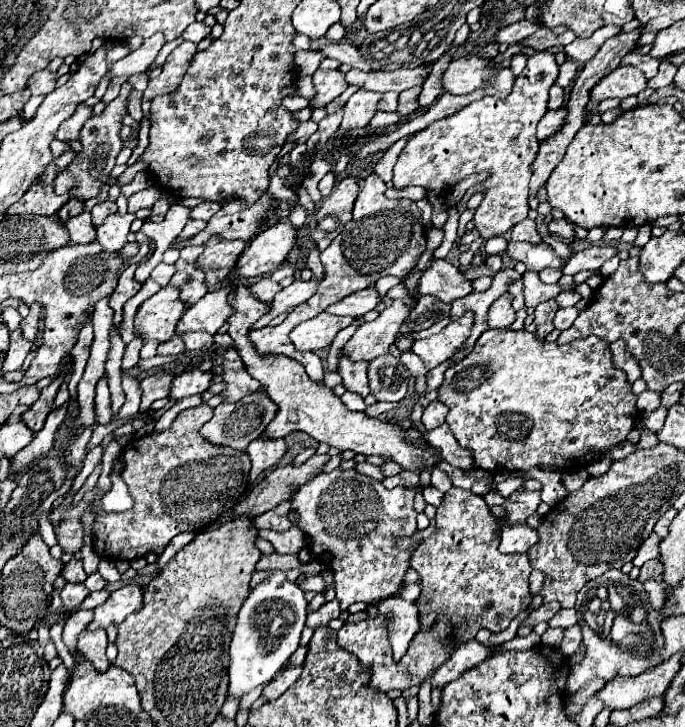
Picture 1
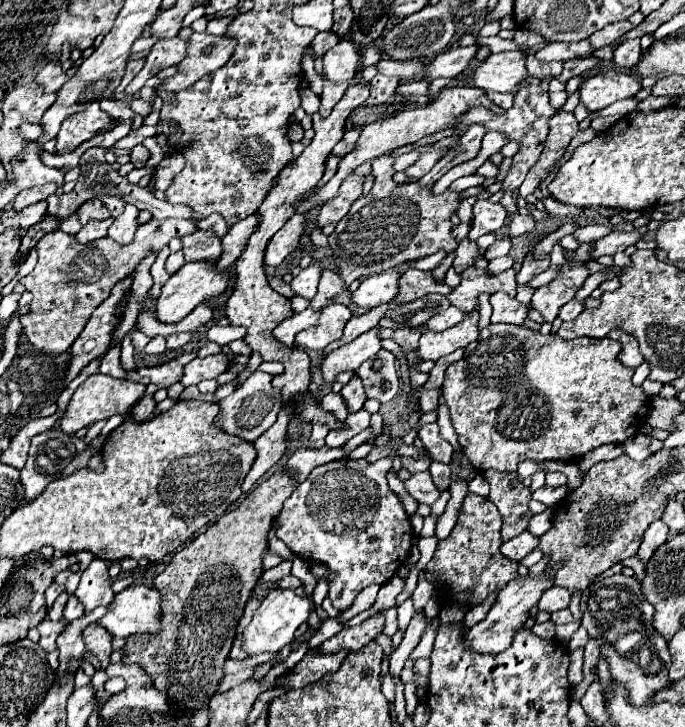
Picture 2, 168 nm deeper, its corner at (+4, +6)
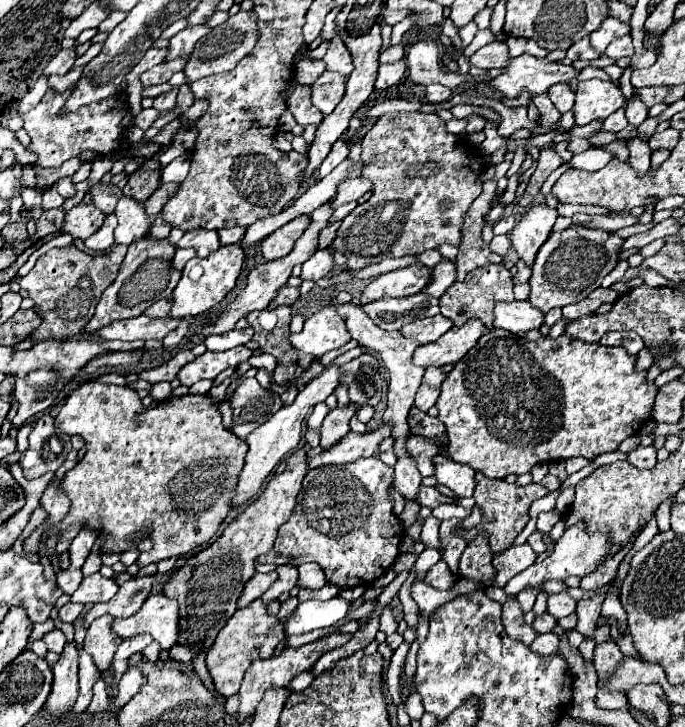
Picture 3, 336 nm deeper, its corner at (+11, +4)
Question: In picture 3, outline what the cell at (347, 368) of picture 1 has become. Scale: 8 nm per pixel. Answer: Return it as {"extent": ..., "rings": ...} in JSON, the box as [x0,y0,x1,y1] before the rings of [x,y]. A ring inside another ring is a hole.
{"extent":[320,403,354,451],"rings":[[[350,403],[348,407],[336,407],[334,411],[330,411],[322,423],[322,441],[320,441],[320,447],[322,451],[328,451],[332,449],[332,445],[336,445],[336,441],[344,439],[350,431],[350,417],[354,415],[354,403]]]}

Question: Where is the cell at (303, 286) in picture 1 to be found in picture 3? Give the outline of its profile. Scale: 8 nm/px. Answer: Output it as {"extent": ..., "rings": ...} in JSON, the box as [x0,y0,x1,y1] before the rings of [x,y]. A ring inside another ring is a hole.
{"extent":[302,249,334,281],"rings":[[[318,249],[304,265],[302,265],[302,279],[312,279],[318,281],[326,277],[334,267],[334,249]]]}

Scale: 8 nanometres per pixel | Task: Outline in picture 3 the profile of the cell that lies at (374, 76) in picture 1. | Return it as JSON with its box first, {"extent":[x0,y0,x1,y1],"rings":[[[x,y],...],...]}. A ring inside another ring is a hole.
{"extent":[470,41,510,69],"rings":[[[492,41],[490,45],[482,47],[470,57],[472,67],[482,67],[482,69],[492,69],[492,67],[506,67],[510,61],[508,55],[508,45],[502,41]]]}

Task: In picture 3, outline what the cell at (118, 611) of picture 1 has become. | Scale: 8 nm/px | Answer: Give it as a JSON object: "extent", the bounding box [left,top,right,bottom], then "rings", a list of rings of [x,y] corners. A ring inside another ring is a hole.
{"extent":[112,593,180,651],"rings":[[[158,593],[146,599],[140,613],[128,619],[116,619],[112,627],[122,639],[150,633],[162,645],[162,649],[170,651],[178,641],[178,619],[180,615],[176,601]]]}

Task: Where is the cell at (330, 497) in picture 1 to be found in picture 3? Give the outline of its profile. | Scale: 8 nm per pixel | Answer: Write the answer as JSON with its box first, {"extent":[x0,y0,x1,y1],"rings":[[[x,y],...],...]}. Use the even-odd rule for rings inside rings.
{"extent":[258,457,404,587],"rings":[[[378,457],[310,469],[304,477],[294,515],[278,529],[272,551],[260,555],[258,563],[298,567],[314,561],[330,585],[356,587],[372,583],[394,565],[404,535],[404,527],[392,511],[394,501],[388,495],[392,481],[394,469]]]}

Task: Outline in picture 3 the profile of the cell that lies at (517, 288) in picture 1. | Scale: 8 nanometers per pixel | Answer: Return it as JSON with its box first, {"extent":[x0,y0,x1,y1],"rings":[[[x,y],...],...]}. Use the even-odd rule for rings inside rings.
{"extent":[440,263,514,329],"rings":[[[502,263],[482,265],[468,273],[468,277],[462,283],[456,281],[452,287],[444,291],[444,295],[440,297],[440,315],[448,317],[456,327],[464,325],[468,319],[480,319],[488,329],[494,329],[494,305],[500,301],[514,301],[512,287],[512,275]]]}

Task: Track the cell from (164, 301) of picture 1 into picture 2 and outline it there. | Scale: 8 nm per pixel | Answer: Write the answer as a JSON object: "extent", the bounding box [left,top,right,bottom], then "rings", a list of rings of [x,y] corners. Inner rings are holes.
{"extent":[155,261,227,323],"rings":[[[205,261],[185,263],[161,287],[161,295],[157,297],[157,305],[155,305],[155,317],[163,323],[177,323],[183,317],[187,317],[191,313],[191,309],[195,309],[201,301],[207,301],[209,297],[217,297],[219,293],[223,293],[225,287],[227,287],[227,273],[215,271],[215,265],[205,263]]]}

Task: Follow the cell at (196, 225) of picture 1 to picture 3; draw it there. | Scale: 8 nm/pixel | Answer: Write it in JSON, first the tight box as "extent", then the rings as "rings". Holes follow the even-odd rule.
{"extent":[220,227,246,245],"rings":[[[230,227],[230,229],[220,229],[220,241],[222,245],[230,245],[230,243],[240,243],[240,237],[244,237],[244,229],[246,227]]]}

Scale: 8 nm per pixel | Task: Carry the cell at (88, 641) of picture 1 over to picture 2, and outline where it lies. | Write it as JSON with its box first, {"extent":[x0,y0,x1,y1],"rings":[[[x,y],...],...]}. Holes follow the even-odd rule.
{"extent":[83,623,111,669],"rings":[[[91,623],[85,631],[83,631],[83,641],[85,647],[91,655],[95,655],[101,663],[101,669],[107,669],[109,665],[109,655],[111,655],[111,635],[97,623]]]}

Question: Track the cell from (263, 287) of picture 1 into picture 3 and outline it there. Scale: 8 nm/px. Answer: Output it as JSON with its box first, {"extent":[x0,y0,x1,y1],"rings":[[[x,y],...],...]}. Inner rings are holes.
{"extent":[270,285,300,309],"rings":[[[286,285],[286,287],[282,287],[282,289],[278,291],[278,295],[276,295],[276,299],[270,303],[270,307],[274,309],[274,307],[280,307],[280,305],[294,305],[298,297],[300,297],[300,289]]]}

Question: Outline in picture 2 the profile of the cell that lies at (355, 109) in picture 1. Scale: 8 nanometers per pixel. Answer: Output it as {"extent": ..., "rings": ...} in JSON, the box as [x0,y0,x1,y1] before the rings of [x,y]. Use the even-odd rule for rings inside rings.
{"extent":[365,73,399,107],"rings":[[[377,73],[369,81],[369,99],[365,101],[365,105],[371,107],[371,105],[385,103],[393,95],[393,91],[395,91],[397,85],[399,85],[399,79],[397,77],[385,77],[385,75],[379,75]]]}

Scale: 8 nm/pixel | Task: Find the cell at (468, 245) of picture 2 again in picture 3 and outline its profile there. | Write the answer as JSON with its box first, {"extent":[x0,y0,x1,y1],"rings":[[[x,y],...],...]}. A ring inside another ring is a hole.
{"extent":[456,181,502,281],"rings":[[[486,181],[480,197],[472,203],[464,217],[462,225],[462,241],[458,245],[458,257],[456,257],[456,267],[458,267],[458,281],[464,281],[466,273],[472,269],[484,265],[484,263],[502,263],[502,257],[490,251],[488,243],[482,239],[482,227],[484,227],[484,217],[492,209],[492,199],[496,195],[498,183],[496,181]]]}

